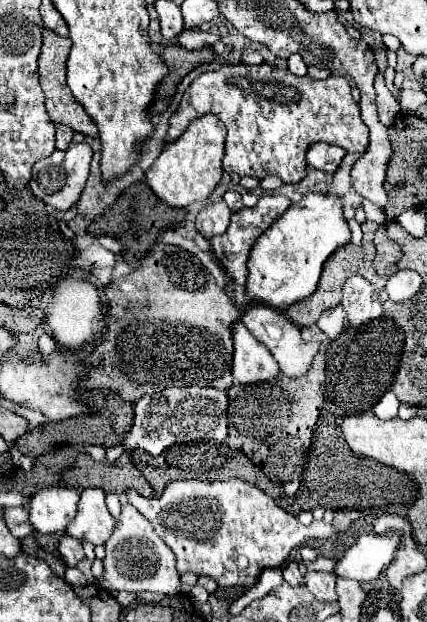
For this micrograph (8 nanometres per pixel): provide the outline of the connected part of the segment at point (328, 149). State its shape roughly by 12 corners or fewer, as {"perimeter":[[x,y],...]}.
{"perimeter":[[313,143],[307,163],[333,175],[345,149],[329,143]]}

